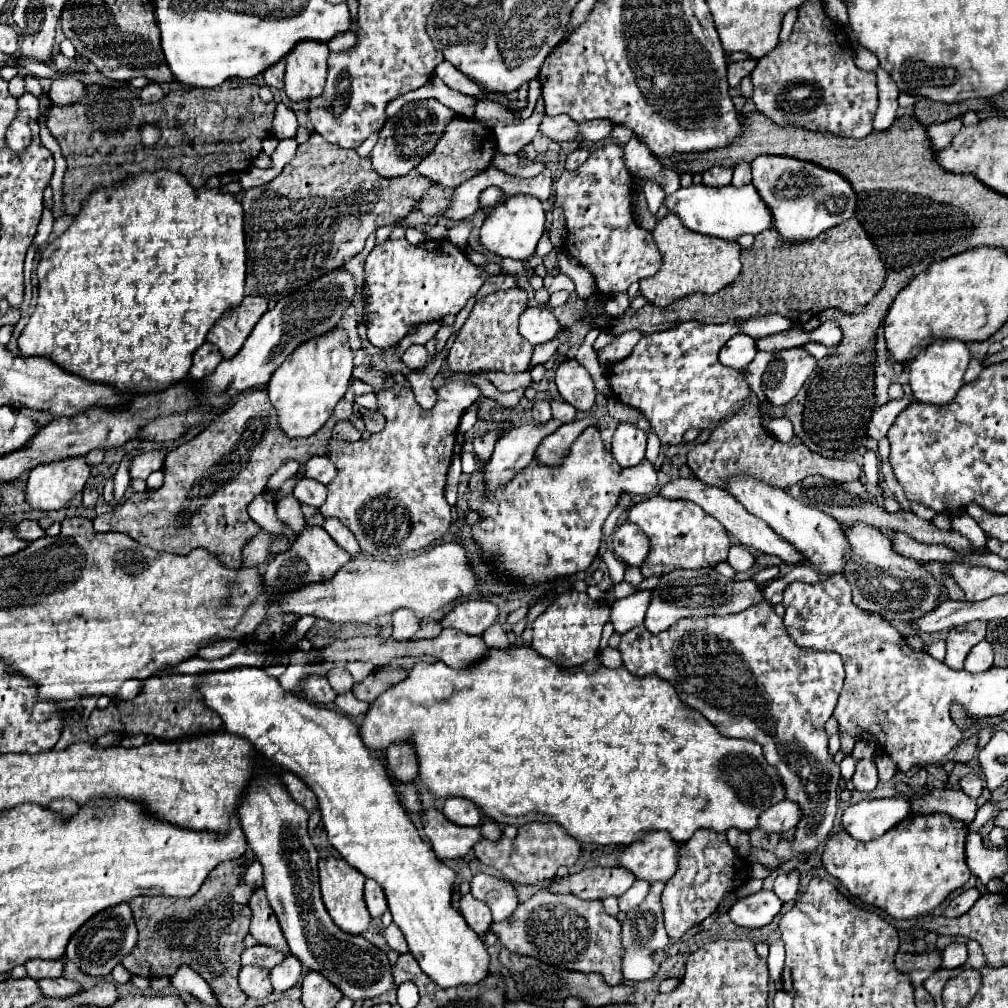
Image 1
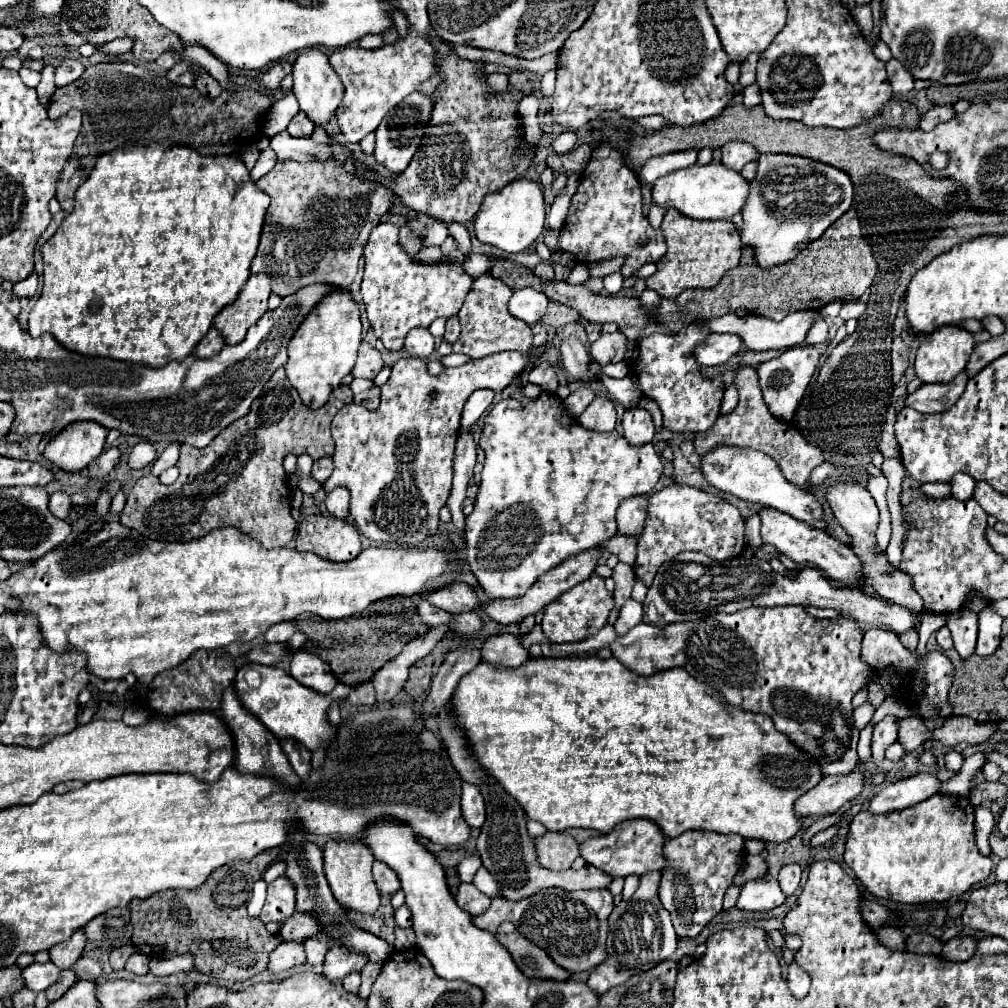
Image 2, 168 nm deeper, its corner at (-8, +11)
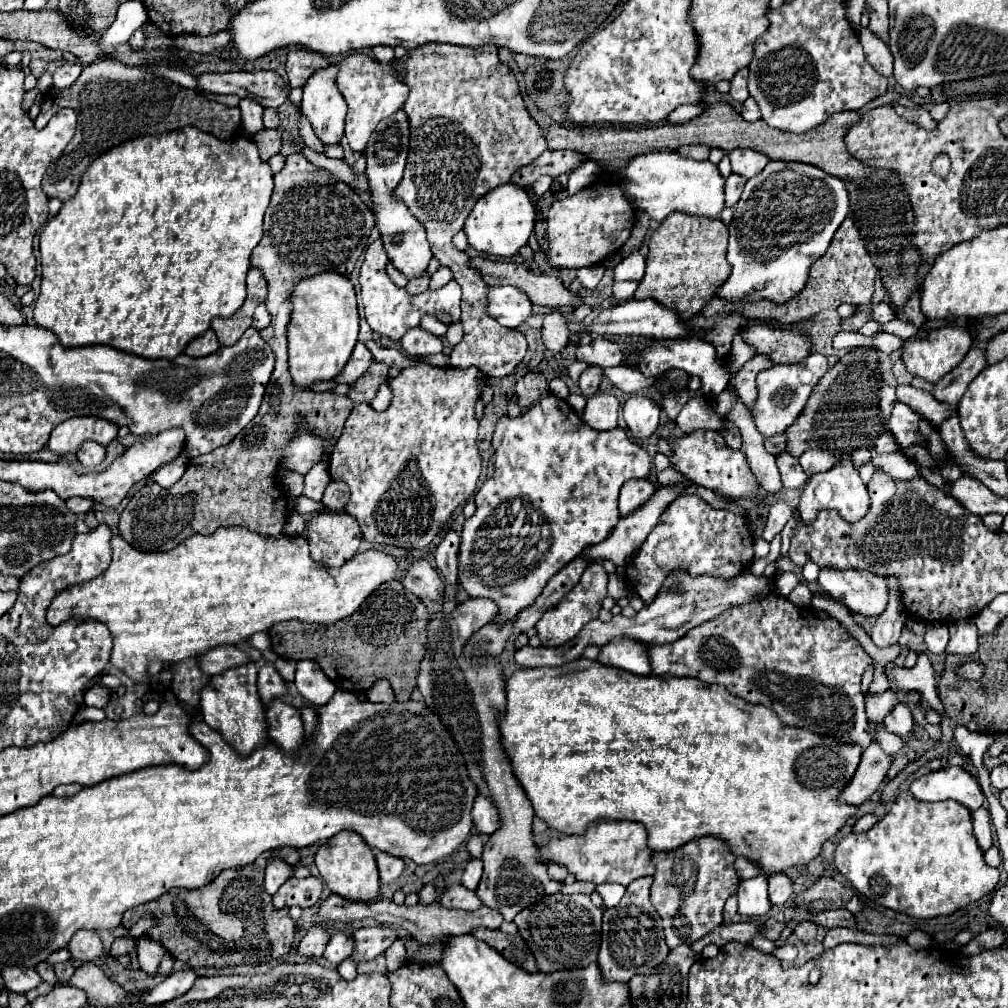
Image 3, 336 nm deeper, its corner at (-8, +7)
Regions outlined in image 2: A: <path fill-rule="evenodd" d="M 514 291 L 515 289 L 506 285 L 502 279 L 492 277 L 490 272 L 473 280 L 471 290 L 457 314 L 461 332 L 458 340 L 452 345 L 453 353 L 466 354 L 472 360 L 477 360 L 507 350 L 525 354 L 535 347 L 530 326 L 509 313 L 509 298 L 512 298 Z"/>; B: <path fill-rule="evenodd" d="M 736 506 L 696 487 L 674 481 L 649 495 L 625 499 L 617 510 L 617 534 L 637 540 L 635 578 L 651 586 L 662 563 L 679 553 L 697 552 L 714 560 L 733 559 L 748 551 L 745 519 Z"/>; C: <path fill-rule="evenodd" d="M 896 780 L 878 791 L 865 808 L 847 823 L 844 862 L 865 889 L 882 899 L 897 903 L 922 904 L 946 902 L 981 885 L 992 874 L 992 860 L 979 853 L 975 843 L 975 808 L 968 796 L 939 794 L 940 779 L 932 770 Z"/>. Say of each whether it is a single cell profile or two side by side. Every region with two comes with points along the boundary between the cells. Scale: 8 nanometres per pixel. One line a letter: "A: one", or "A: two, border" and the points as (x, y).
A: one
B: two, border (648, 495), (644, 526), (638, 539)
C: two, border (938, 794), (932, 794), (915, 804), (886, 814), (874, 814), (865, 807)

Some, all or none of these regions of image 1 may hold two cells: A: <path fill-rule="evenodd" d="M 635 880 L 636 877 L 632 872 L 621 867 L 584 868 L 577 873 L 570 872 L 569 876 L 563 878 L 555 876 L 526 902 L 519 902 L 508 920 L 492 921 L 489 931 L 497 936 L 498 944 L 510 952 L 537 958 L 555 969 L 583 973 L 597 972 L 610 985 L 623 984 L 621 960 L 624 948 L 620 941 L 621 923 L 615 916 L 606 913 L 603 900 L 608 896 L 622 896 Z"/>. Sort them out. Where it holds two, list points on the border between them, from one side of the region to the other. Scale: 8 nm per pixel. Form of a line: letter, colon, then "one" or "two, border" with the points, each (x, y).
A: two, border (544, 887), (556, 894), (565, 892), (585, 901), (602, 901)

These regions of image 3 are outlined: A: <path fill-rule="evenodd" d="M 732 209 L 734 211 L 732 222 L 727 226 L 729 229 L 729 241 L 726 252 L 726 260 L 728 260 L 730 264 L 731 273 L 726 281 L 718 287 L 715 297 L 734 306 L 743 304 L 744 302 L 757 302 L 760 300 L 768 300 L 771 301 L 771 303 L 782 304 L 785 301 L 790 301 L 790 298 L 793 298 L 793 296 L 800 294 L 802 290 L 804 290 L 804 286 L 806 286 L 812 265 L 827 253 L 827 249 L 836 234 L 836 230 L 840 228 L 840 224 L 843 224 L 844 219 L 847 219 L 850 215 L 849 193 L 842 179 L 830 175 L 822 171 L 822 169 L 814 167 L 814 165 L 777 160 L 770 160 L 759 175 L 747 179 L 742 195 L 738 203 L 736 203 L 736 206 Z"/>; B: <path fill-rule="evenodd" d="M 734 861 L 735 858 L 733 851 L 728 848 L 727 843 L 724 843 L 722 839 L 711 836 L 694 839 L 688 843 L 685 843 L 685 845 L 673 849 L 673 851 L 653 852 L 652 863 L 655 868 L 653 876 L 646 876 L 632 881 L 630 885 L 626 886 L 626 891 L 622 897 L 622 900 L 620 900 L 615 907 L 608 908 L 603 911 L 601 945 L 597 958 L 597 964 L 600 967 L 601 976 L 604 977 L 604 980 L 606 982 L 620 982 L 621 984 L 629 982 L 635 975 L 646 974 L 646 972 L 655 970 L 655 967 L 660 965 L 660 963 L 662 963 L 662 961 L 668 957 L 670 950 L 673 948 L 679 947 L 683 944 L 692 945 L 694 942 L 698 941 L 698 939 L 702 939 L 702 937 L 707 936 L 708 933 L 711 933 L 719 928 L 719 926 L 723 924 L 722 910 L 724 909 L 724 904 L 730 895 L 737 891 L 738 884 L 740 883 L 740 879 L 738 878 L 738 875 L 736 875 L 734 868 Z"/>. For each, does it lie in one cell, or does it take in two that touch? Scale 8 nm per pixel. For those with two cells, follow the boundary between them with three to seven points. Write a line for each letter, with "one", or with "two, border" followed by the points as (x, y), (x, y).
A: one
B: two, border (652, 876), (649, 886), (650, 902), (660, 917), (664, 940), (671, 949)

